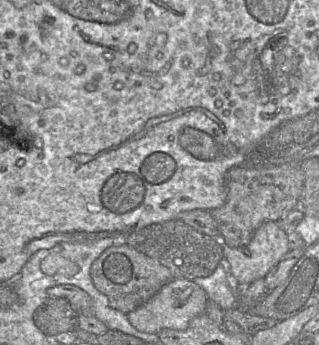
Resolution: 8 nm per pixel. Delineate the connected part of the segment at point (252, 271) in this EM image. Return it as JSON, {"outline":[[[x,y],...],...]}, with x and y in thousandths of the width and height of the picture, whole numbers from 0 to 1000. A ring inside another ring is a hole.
{"outline":[[[831,641],[768,713],[699,713],[699,745],[730,814],[781,823],[828,809],[903,728],[900,675],[871,641]]]}

